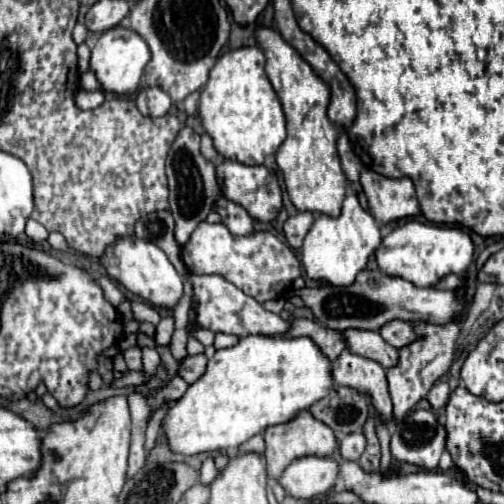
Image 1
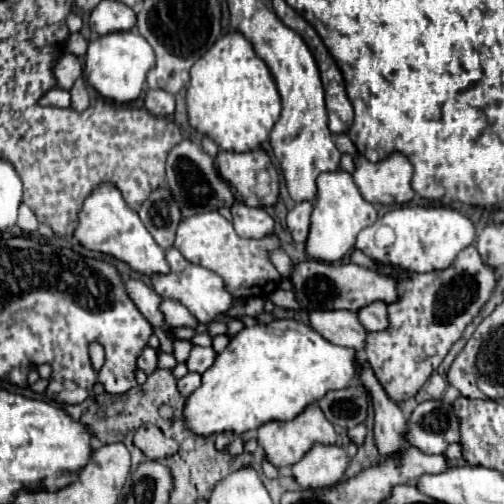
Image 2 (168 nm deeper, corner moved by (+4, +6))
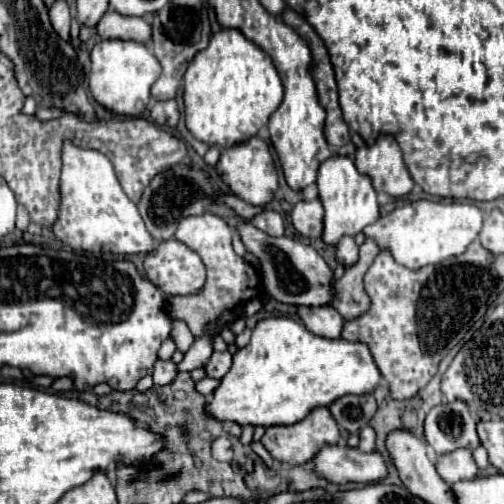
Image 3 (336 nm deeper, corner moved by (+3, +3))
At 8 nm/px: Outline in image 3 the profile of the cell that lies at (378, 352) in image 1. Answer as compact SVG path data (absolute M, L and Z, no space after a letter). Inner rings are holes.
M297 307L297 315L311 333L327 339L341 337L345 319L339 315L339 311L335 311L335 307Z

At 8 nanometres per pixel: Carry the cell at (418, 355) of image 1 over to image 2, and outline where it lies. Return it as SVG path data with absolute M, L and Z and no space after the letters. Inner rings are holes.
M474 246L464 248L454 264L446 270L394 278L402 300L388 304L390 324L382 332L366 332L366 360L378 382L394 402L412 398L430 374L440 366L450 346L462 336L464 328L474 320L480 308L490 300L496 288L496 268L490 268L478 256Z

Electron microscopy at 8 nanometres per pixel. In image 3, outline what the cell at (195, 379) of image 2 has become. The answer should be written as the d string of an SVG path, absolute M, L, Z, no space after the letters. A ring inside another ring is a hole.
M205 377L205 379L201 379L201 381L197 381L195 383L195 389L201 393L201 395L211 395L213 393L213 389L219 385L219 381L217 379L209 379L209 377Z

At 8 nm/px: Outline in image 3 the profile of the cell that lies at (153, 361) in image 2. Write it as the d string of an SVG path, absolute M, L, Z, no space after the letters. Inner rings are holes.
M163 359L155 361L155 367L153 367L155 385L167 385L171 383L171 379L175 379L175 375L177 375L177 365L173 361L163 361Z

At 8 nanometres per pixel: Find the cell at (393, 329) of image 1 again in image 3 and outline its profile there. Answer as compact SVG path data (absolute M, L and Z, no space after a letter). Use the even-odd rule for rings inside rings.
M367 239L359 249L359 259L351 265L345 275L335 283L335 303L331 303L347 321L353 321L365 315L371 309L371 299L363 287L363 275L367 273L369 265L377 257L379 247L373 239Z

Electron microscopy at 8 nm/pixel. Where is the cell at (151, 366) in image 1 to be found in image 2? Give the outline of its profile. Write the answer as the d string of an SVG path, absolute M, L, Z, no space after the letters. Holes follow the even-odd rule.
M174 340L174 356L178 358L178 362L186 362L188 360L188 354L190 354L190 348L194 344L190 340Z

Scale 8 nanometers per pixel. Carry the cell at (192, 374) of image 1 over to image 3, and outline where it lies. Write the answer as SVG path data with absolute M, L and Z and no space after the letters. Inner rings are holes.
M213 351L213 355L209 357L209 361L205 363L205 373L207 377L213 377L213 379L221 379L231 367L231 353L229 351Z

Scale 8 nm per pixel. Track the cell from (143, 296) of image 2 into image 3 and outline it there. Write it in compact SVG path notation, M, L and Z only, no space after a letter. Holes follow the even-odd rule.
M171 319L171 339L175 341L175 345L181 353L185 353L191 347L191 343L195 341L187 323L181 321L181 319Z

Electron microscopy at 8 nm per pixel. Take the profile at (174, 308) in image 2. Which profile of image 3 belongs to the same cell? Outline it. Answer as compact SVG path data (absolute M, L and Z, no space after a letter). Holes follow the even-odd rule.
M213 213L187 217L179 223L175 239L185 243L189 249L193 249L207 267L207 283L199 295L177 295L167 299L169 313L175 319L183 319L195 337L203 335L205 325L209 321L217 319L221 315L221 311L237 309L263 293L263 279L257 273L257 269L233 251L231 229L223 217L213 215Z

